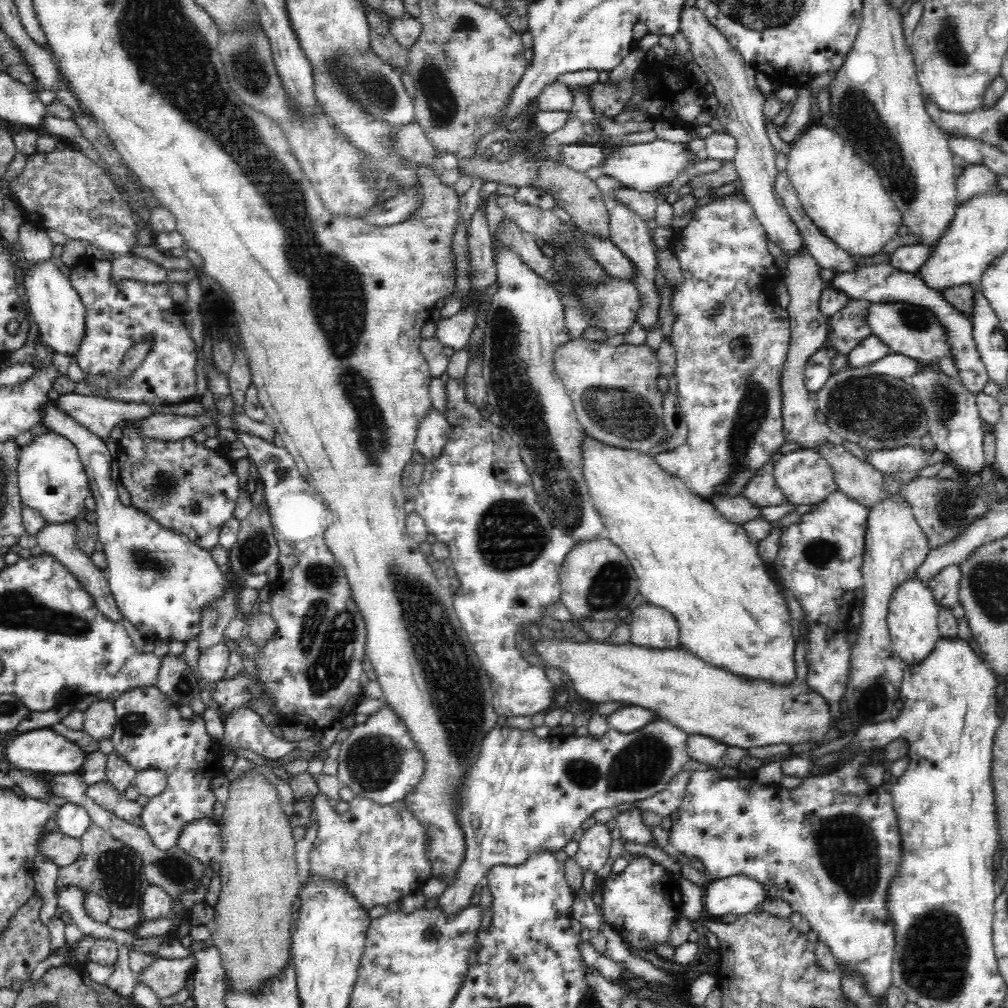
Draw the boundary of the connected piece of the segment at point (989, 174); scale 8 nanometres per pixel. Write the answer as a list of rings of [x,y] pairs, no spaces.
[[[967,165],[963,173],[956,178],[956,198],[959,204],[975,195],[983,195],[990,191],[1000,191],[1001,188],[996,179],[995,172],[992,172],[986,165]]]

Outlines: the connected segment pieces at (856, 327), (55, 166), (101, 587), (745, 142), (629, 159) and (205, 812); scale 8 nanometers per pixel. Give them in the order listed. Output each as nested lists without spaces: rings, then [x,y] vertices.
[[[848,302],[840,312],[829,318],[826,326],[829,350],[848,355],[848,352],[862,340],[872,335],[870,326],[866,324],[866,302]]]
[[[71,149],[54,151],[45,155],[36,154],[26,161],[23,171],[9,183],[10,190],[16,196],[16,203],[20,206],[26,222],[37,225],[43,230],[50,228],[59,230],[66,235],[67,241],[85,241],[108,252],[113,257],[134,255],[133,250],[139,245],[136,233],[141,225],[112,179],[96,165],[91,155]]]
[[[79,519],[64,524],[50,524],[46,522],[42,526],[42,530],[38,530],[35,534],[36,546],[40,547],[46,554],[53,555],[59,563],[64,565],[79,580],[83,589],[90,593],[102,614],[115,622],[120,622],[121,612],[118,610],[118,605],[110,592],[107,575],[92,563],[88,555],[85,555],[76,547],[75,530],[78,523]]]
[[[683,7],[679,22],[680,30],[686,35],[694,61],[706,74],[708,83],[714,87],[717,100],[714,116],[718,118],[725,132],[735,138],[737,151],[733,156],[736,172],[742,183],[743,196],[754,209],[767,240],[774,242],[787,258],[805,250],[805,242],[796,224],[789,217],[788,209],[779,199],[774,188],[777,169],[774,164],[774,146],[771,144],[766,125],[762,119],[764,95],[756,84],[756,71],[744,63],[741,54],[728,42],[721,31],[708,22],[705,14],[697,7]]]
[[[660,138],[652,142],[618,147],[610,159],[601,162],[602,172],[607,177],[620,181],[623,186],[638,192],[654,193],[661,186],[668,186],[687,168],[704,160],[704,154],[694,153],[686,143],[673,143]]]
[[[157,684],[129,690],[113,703],[117,714],[115,727],[110,736],[114,743],[114,751],[137,772],[155,769],[162,770],[166,774],[167,786],[158,796],[150,798],[148,804],[144,806],[142,821],[154,846],[160,851],[170,850],[170,847],[177,846],[178,837],[186,825],[192,821],[213,816],[217,799],[211,783],[217,777],[225,774],[221,764],[224,750],[220,746],[220,742],[210,737],[205,720],[200,714],[194,713],[189,719],[182,718],[176,704],[166,694],[162,694]]]

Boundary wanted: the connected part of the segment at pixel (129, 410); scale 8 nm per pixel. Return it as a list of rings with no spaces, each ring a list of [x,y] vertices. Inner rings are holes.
[[[78,394],[60,395],[52,403],[78,424],[97,434],[106,443],[113,457],[116,456],[116,442],[110,431],[122,420],[140,420],[158,413],[159,406],[148,404],[125,404],[116,400],[106,400],[95,396]]]

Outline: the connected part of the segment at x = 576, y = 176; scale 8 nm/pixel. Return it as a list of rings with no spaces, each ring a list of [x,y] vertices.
[[[522,152],[516,153],[513,157],[508,156],[503,163],[494,159],[484,159],[480,154],[473,159],[458,159],[456,166],[463,174],[470,178],[482,176],[484,180],[492,180],[498,184],[508,186],[540,186],[546,189],[555,199],[558,207],[563,208],[570,214],[575,225],[584,233],[597,235],[598,238],[608,239],[610,236],[609,214],[598,190],[597,183],[588,179],[585,173],[572,170],[568,165],[558,165],[552,161],[530,161]]]

